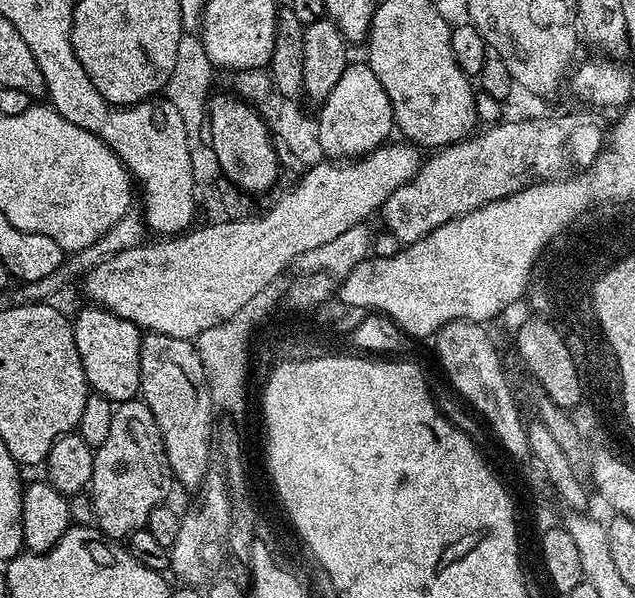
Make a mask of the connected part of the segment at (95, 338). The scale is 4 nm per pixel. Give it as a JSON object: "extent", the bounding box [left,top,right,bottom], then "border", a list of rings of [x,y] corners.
{"extent":[73,306,143,402],"border":[[[89,306],[73,317],[76,350],[80,350],[80,362],[84,366],[86,382],[93,391],[104,398],[121,402],[135,399],[140,392],[140,346],[143,329],[132,322],[112,314],[101,306]]]}

